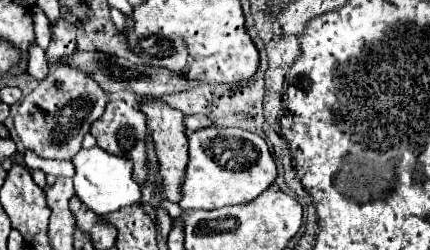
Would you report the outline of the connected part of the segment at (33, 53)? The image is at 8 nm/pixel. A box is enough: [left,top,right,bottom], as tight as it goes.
[27,43,49,81]

